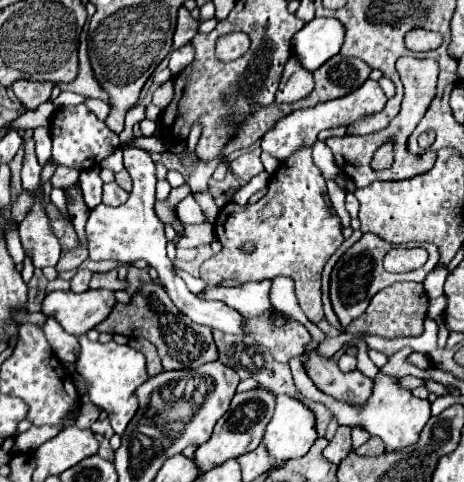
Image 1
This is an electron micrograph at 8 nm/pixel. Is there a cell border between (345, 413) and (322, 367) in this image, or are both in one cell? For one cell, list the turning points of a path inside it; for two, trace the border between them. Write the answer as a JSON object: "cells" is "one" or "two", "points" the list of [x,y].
{"cells":"two","points":[[303,366],[309,379],[316,385],[316,388],[320,389],[320,392],[338,400],[347,401],[350,404],[362,405],[372,395],[373,380]]}

